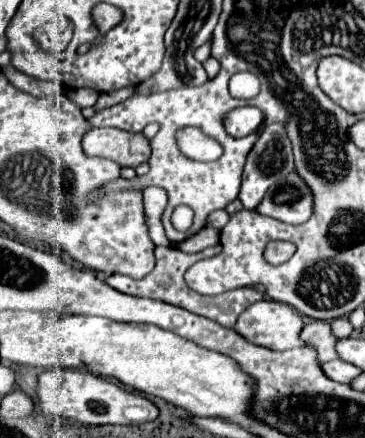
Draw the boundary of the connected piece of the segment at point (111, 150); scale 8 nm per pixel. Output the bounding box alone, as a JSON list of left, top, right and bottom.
[82,129,150,167]

